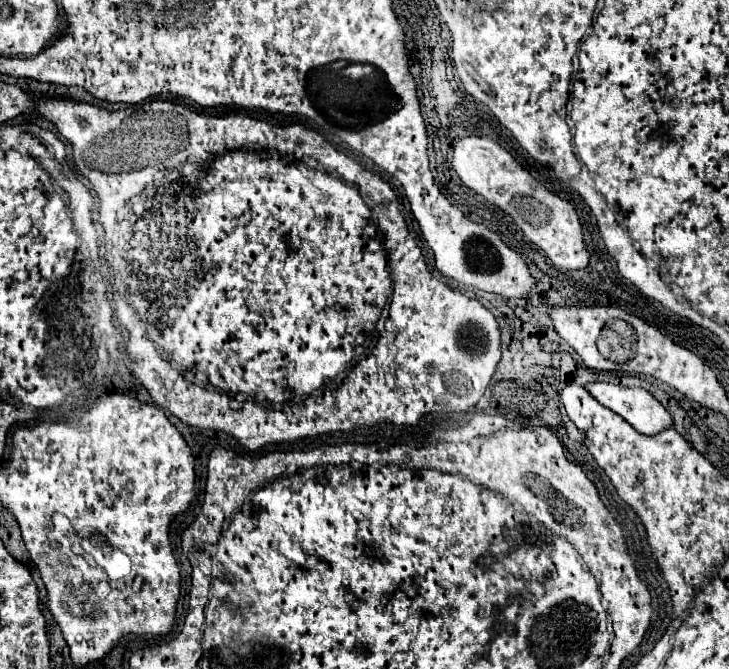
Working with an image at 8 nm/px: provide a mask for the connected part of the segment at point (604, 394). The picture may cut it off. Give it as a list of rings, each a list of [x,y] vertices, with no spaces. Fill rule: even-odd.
[[[606,382],[586,384],[584,388],[602,406],[620,414],[628,424],[632,424],[642,434],[656,434],[672,426],[670,414],[644,388],[626,388]]]

